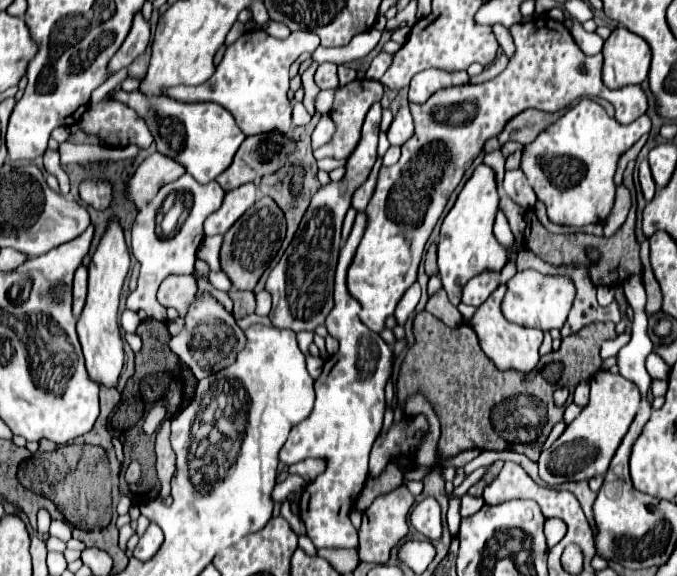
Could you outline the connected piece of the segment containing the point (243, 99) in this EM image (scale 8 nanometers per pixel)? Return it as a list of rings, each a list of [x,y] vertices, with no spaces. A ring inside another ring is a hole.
[[[249,29],[245,31],[233,45],[227,47],[221,63],[217,65],[217,71],[213,77],[199,85],[199,87],[169,87],[165,89],[165,95],[183,101],[183,103],[201,103],[201,101],[213,101],[225,107],[237,121],[239,129],[243,131],[245,137],[259,135],[259,133],[273,133],[279,131],[283,137],[291,129],[291,103],[287,97],[289,91],[289,67],[303,55],[303,53],[313,53],[319,47],[319,37],[309,31],[293,31],[287,39],[275,39],[267,35],[261,29]]]

